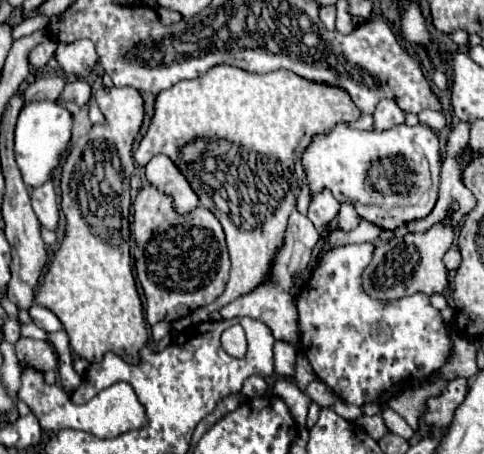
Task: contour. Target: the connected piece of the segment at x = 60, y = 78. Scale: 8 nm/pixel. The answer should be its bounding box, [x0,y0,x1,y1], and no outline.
[24,75,66,101]

